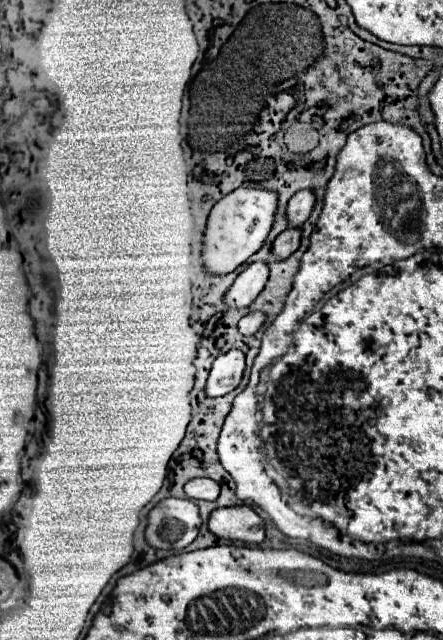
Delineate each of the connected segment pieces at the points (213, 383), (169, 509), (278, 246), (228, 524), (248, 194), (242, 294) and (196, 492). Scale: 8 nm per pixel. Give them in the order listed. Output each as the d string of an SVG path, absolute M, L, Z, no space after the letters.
M229 350L221 356L217 356L217 360L213 362L213 368L209 372L209 380L207 380L207 396L225 396L227 392L235 390L241 382L245 370L245 354L241 350Z
M165 498L149 512L145 538L153 548L181 550L189 546L201 528L195 502L187 498Z
M287 228L285 232L281 232L275 238L275 242L273 242L273 256L281 258L281 260L291 256L299 248L299 240L301 240L301 230L299 228Z
M245 504L213 510L209 530L219 538L241 540L247 544L259 544L265 538L265 522L251 506Z
M239 188L221 198L211 214L205 232L205 246L203 246L203 262L209 272L213 274L229 274L237 266L249 260L265 242L277 212L277 194L271 190L259 188Z
M257 260L249 264L233 282L229 292L225 294L225 304L233 308L247 308L257 298L257 294L265 288L265 282L269 278L269 264L263 260Z
M193 478L185 484L187 498L199 498L199 500L215 500L219 496L219 484L215 480L207 478Z

